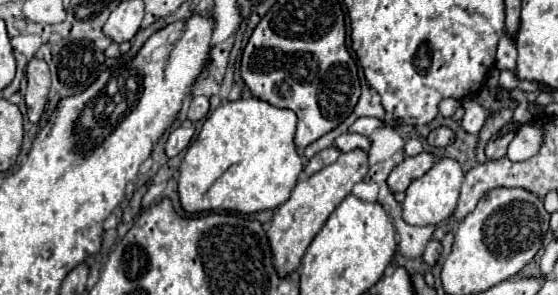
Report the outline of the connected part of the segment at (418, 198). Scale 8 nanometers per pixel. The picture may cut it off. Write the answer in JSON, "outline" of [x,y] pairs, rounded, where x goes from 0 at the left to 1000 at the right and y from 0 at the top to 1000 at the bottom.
{"outline":[[[814,539],[781,546],[781,559],[760,600],[738,614],[735,634],[728,641],[728,675],[720,695],[724,749],[731,749],[735,763],[789,763],[792,749],[799,749],[817,708],[828,607],[832,607],[832,586],[821,546]]]}

